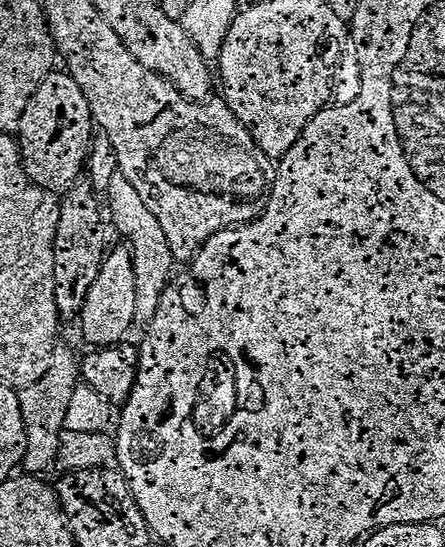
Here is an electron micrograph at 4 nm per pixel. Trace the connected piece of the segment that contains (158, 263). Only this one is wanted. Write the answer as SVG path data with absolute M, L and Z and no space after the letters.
M116 179L111 183L106 193L109 221L121 236L128 239L127 242L135 254L137 266L137 315L134 326L142 329L145 335L152 334L155 319L160 316L163 304L161 301L174 281L180 264L174 259L174 252L167 243L167 235L159 224L159 219L151 215L151 209L144 203L139 191L127 183L124 179Z

